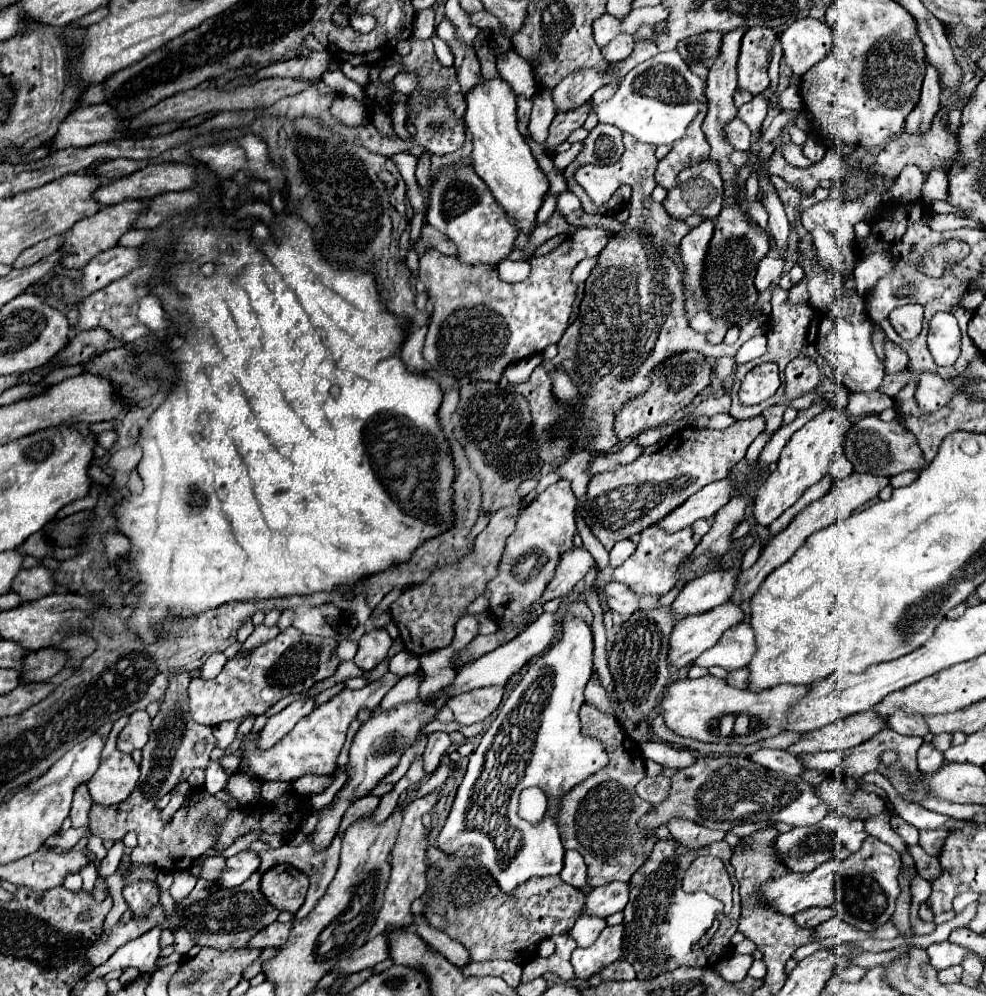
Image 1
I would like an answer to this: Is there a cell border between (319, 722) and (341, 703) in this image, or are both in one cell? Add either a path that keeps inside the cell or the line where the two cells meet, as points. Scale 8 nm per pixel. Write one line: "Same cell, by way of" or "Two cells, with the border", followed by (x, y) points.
Same cell, by way of (319, 715)

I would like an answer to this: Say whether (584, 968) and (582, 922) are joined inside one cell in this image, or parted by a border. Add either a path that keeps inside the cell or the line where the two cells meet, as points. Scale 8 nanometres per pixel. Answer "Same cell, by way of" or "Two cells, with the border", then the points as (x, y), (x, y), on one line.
Two cells, with the border (577, 947), (585, 948), (593, 945), (606, 926)

